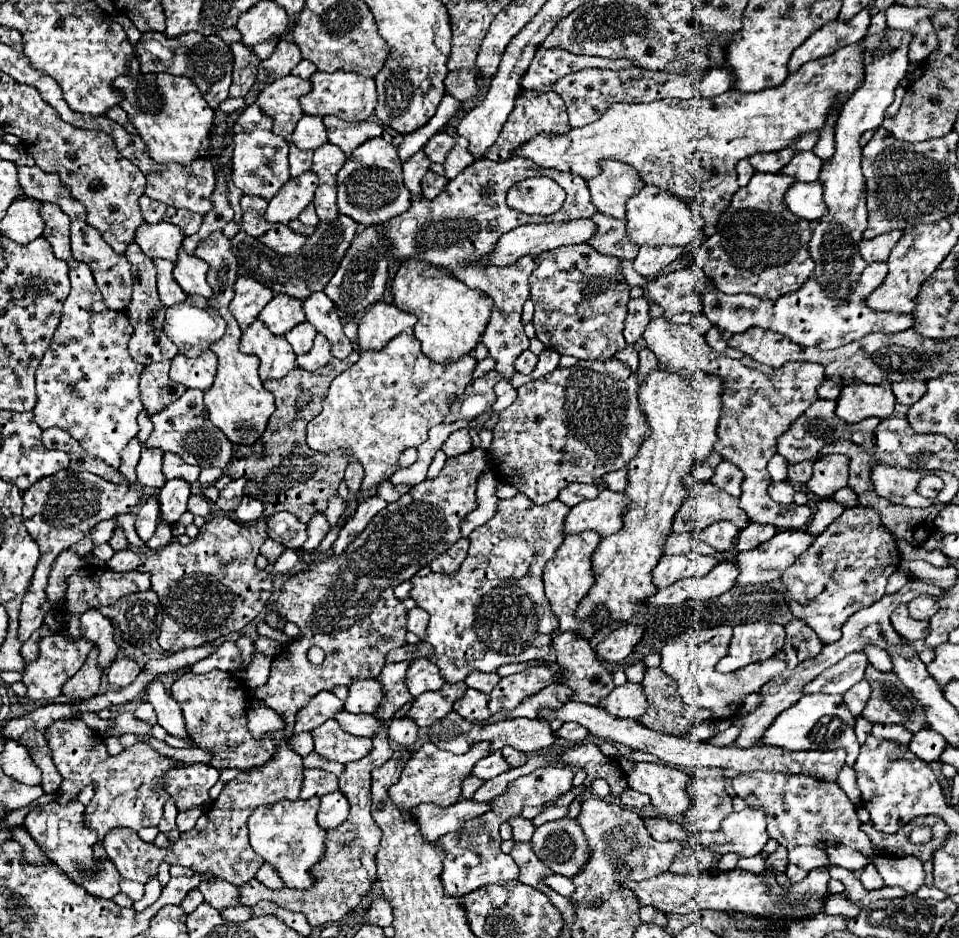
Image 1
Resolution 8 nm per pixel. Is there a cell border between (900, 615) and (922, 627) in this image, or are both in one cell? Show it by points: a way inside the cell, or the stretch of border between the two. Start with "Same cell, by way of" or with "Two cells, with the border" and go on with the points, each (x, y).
Same cell, by way of (909, 627)

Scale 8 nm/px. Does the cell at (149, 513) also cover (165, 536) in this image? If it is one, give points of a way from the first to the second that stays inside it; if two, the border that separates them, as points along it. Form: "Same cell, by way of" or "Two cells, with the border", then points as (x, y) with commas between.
Two cells, with the border (146, 543), (154, 535), (154, 532), (156, 531), (158, 525), (158, 520), (161, 517)

